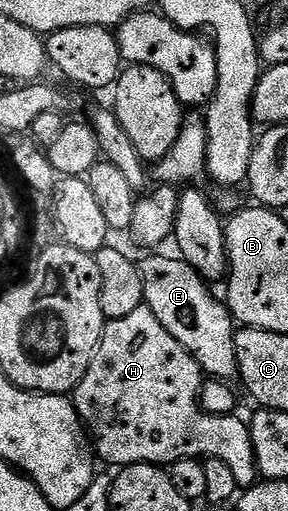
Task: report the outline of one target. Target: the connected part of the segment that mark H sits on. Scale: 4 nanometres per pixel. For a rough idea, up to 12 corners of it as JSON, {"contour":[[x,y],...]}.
{"contour":[[149,307],[107,320],[74,392],[99,462],[258,472],[251,426]]}

